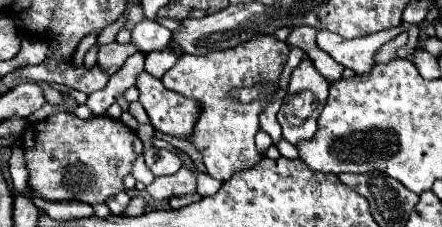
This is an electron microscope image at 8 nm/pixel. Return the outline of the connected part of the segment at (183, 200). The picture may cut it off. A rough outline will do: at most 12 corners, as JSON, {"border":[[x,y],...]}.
{"border":[[179,195],[169,199],[171,209],[183,209],[199,201],[201,195]]}

